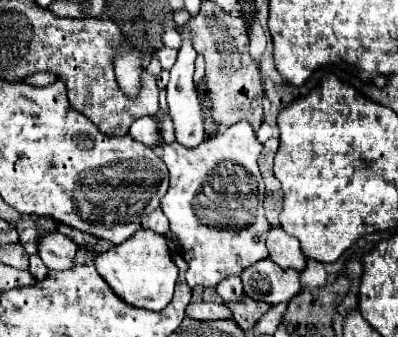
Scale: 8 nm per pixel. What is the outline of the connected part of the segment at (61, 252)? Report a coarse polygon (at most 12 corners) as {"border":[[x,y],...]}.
{"border":[[62,232],[40,238],[48,270],[70,270],[78,244]]}

